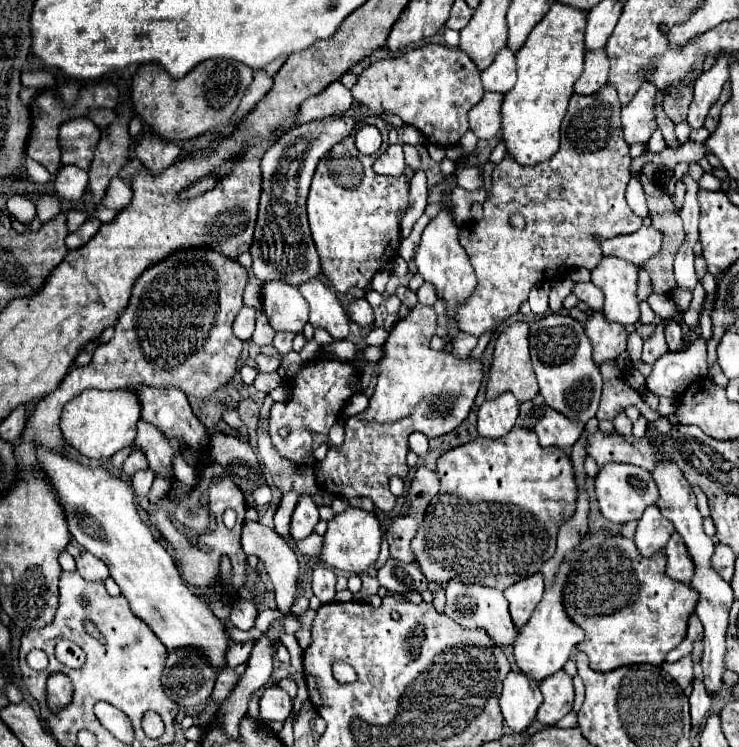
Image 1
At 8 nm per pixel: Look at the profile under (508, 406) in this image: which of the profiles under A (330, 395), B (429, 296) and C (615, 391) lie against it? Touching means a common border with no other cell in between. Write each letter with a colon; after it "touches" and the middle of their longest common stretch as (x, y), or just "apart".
A: apart
B: apart
C: apart

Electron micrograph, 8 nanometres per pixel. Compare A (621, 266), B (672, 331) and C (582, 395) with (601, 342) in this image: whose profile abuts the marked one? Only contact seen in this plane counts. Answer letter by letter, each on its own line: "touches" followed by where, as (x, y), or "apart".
A: touches (611, 321)
B: apart
C: touches (590, 345)

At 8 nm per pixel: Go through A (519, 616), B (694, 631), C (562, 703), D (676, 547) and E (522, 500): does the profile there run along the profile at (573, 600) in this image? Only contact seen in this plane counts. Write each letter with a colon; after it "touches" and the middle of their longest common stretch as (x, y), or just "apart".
A: apart
B: touches (687, 625)
C: apart
D: touches (668, 574)
E: apart

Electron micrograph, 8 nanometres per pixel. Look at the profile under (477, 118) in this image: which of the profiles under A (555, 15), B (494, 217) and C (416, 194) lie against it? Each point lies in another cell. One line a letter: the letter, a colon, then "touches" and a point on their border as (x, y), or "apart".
A: touches (500, 114)
B: apart
C: apart

